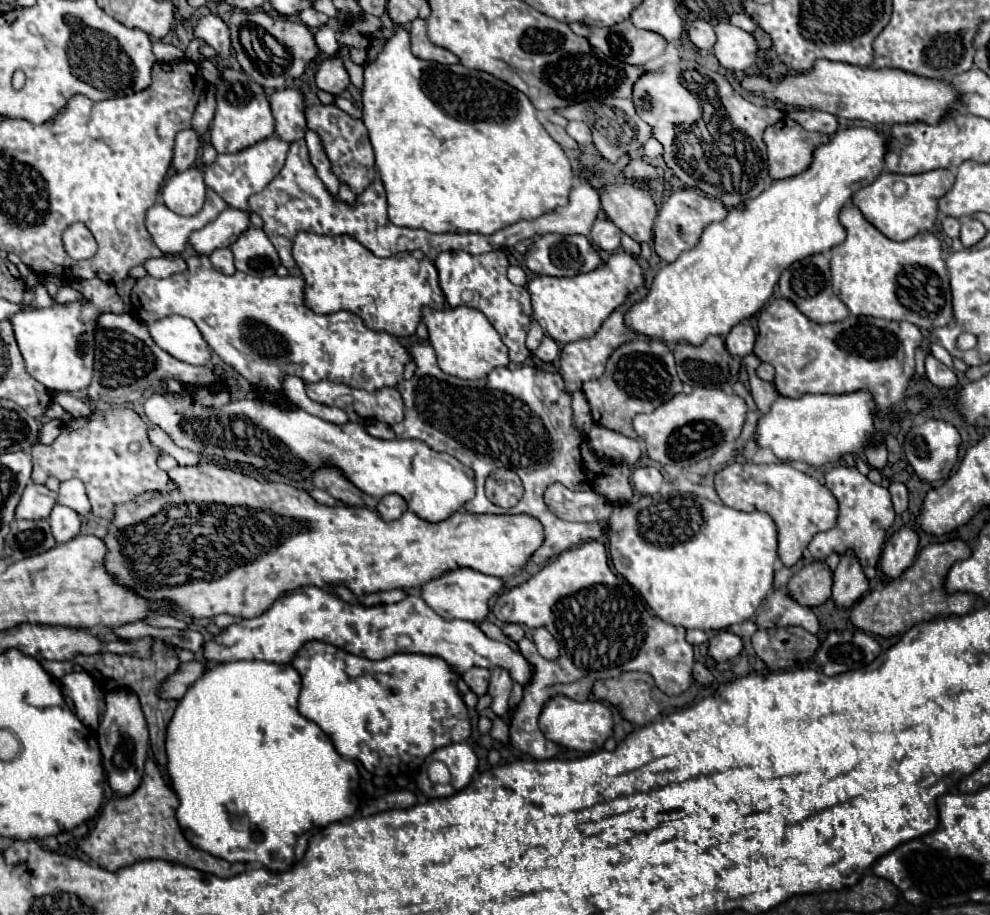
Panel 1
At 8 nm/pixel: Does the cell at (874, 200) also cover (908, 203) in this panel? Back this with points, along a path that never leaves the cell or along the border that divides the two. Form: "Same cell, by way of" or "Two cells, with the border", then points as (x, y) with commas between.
Same cell, by way of (878, 203), (883, 210)

